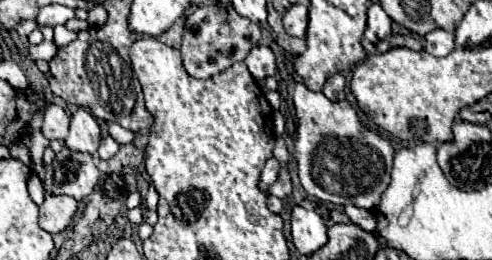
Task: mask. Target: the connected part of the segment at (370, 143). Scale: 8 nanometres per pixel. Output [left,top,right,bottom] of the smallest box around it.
[293,83,393,209]

